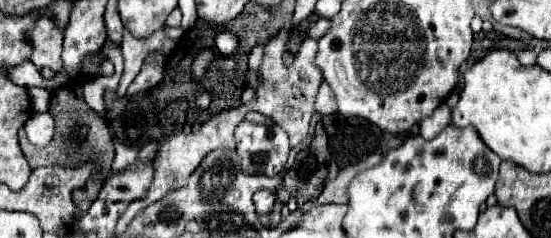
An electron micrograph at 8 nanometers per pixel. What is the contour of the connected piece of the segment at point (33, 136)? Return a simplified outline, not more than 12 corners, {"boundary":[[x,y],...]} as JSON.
{"boundary":[[33,113],[25,123],[29,143],[45,147],[53,139],[53,115]]}

